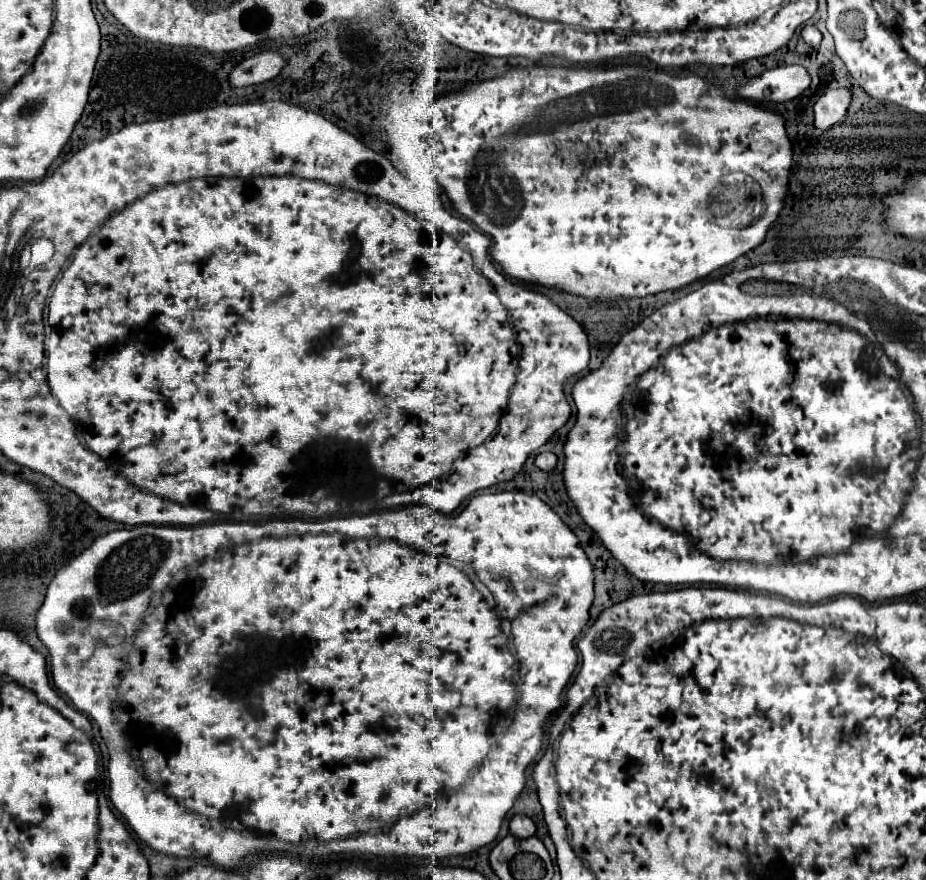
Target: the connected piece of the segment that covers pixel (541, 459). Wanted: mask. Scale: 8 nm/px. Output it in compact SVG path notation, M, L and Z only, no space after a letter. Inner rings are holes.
M541 452L537 458L535 458L535 464L541 468L541 470L553 470L557 466L557 456L553 452Z

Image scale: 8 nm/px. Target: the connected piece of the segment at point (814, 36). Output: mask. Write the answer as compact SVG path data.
M805 26L803 32L801 32L801 36L803 36L803 40L805 40L809 46L813 46L813 48L817 48L819 42L821 42L821 32L819 32L815 26Z

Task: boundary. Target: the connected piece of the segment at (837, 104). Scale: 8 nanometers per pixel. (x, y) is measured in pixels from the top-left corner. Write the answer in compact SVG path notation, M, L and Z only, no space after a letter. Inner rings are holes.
M829 90L815 102L815 128L827 130L837 124L851 104L849 90Z

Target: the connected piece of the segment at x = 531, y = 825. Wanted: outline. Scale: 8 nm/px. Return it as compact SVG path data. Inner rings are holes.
M513 816L511 822L509 822L509 828L511 828L511 834L517 836L517 838L529 838L537 830L535 822L527 816Z

